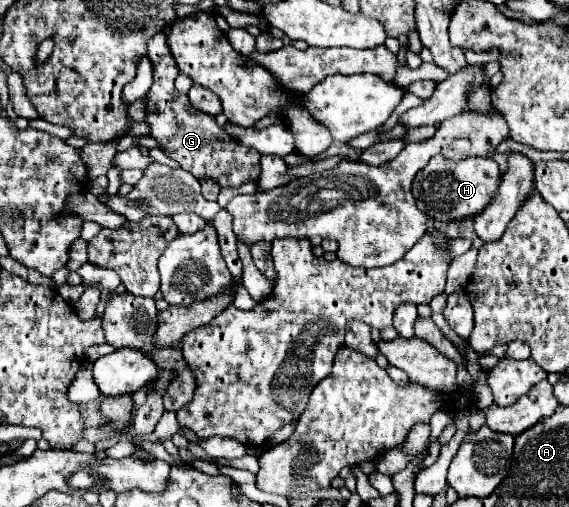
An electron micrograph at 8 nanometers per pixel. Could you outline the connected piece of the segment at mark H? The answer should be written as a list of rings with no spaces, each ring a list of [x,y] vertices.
[[[444,157],[430,159],[424,169],[418,171],[412,183],[412,193],[416,205],[430,219],[450,223],[474,217],[486,209],[486,205],[496,197],[502,181],[500,167],[490,157],[466,157],[460,161],[444,161]]]

